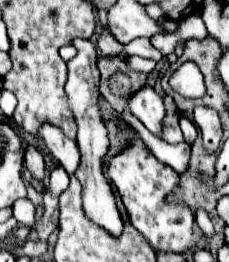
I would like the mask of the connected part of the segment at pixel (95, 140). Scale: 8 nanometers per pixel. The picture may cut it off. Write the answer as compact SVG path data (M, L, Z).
M74 39L72 43L78 51L78 55L74 59L68 61L68 81L66 81L66 93L68 93L68 101L70 107L76 115L76 123L78 123L78 147L82 153L82 161L80 167L76 171L76 179L82 185L82 207L86 217L96 223L102 225L104 231L108 231L112 237L120 237L124 223L120 219L120 213L116 209L114 203L114 195L106 183L106 177L102 173L102 161L104 155L108 151L108 137L106 137L106 127L102 123L102 115L100 115L100 107L98 107L98 81L100 81L100 73L96 69L96 59L98 59L98 51L96 45L88 39Z

